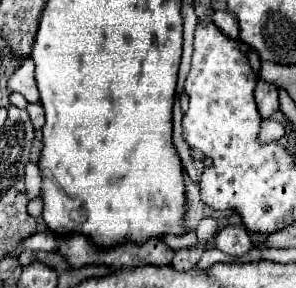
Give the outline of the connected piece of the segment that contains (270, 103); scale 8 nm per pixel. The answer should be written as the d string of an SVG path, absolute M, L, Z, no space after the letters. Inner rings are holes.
M259 80L255 86L255 102L261 118L269 118L273 112L279 110L279 98L277 98L277 86L265 80Z

